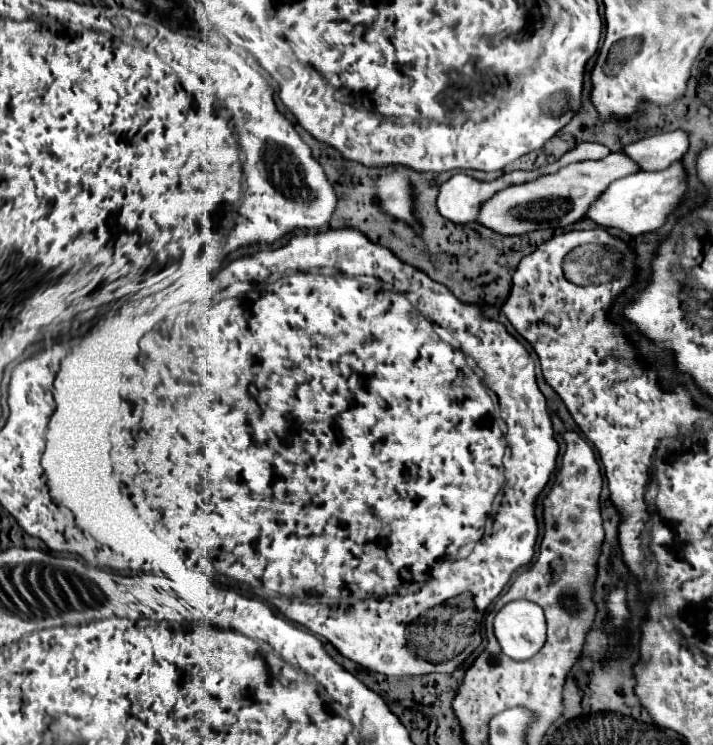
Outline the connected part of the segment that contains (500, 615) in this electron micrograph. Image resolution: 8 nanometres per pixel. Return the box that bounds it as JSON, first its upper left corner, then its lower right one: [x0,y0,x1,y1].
[495,600,545,660]

